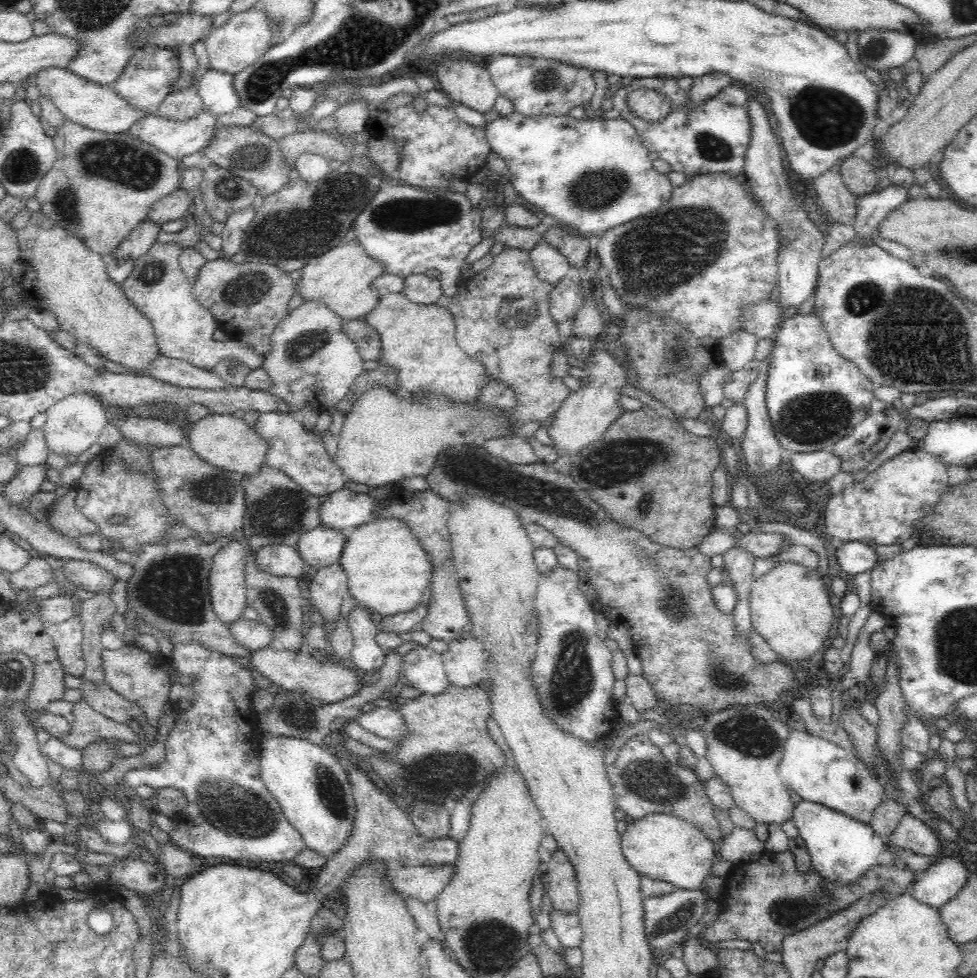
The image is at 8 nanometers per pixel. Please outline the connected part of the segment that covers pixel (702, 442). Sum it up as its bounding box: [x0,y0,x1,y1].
[569,405,723,551]

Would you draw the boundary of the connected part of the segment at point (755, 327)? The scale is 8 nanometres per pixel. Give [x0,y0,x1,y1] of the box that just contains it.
[744,300,783,341]

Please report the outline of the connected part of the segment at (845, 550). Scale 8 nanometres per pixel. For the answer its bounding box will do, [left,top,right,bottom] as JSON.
[836,540,876,576]

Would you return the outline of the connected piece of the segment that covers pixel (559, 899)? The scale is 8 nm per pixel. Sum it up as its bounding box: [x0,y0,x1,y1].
[544,846,580,912]

